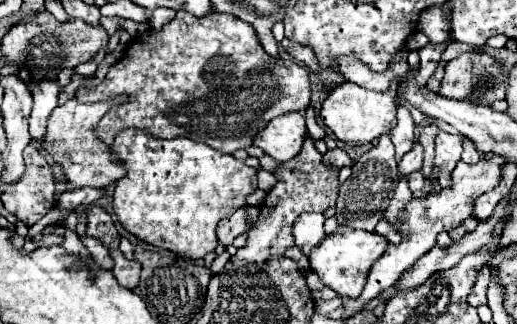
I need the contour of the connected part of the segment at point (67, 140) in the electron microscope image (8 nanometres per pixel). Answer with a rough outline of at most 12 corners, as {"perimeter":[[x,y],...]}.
{"perimeter":[[126,96],[54,108],[42,150],[76,188],[126,176],[94,126]]}

